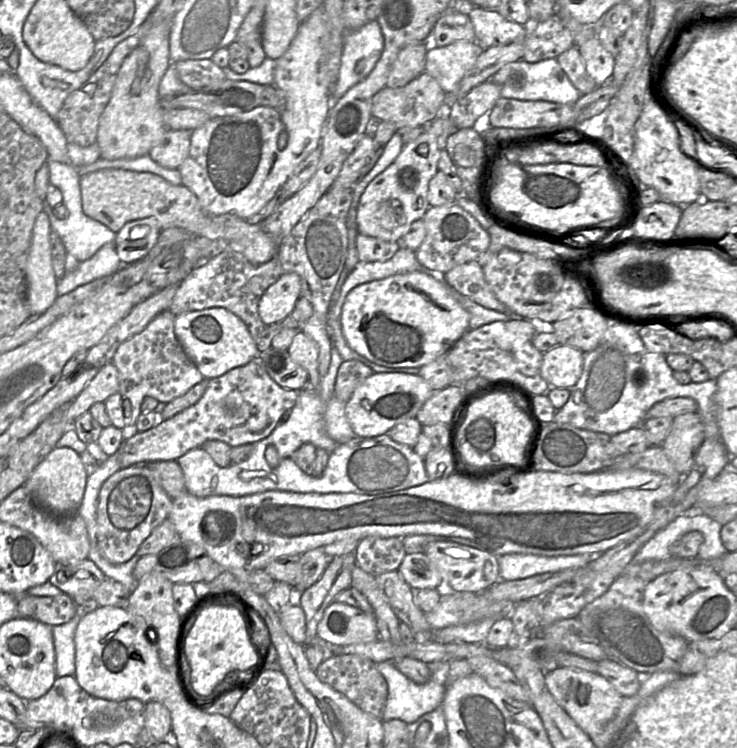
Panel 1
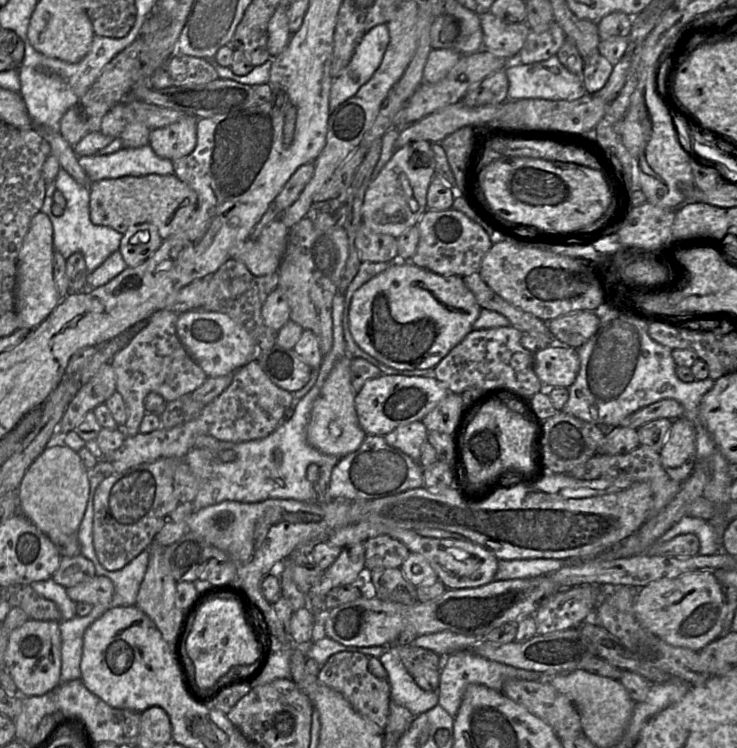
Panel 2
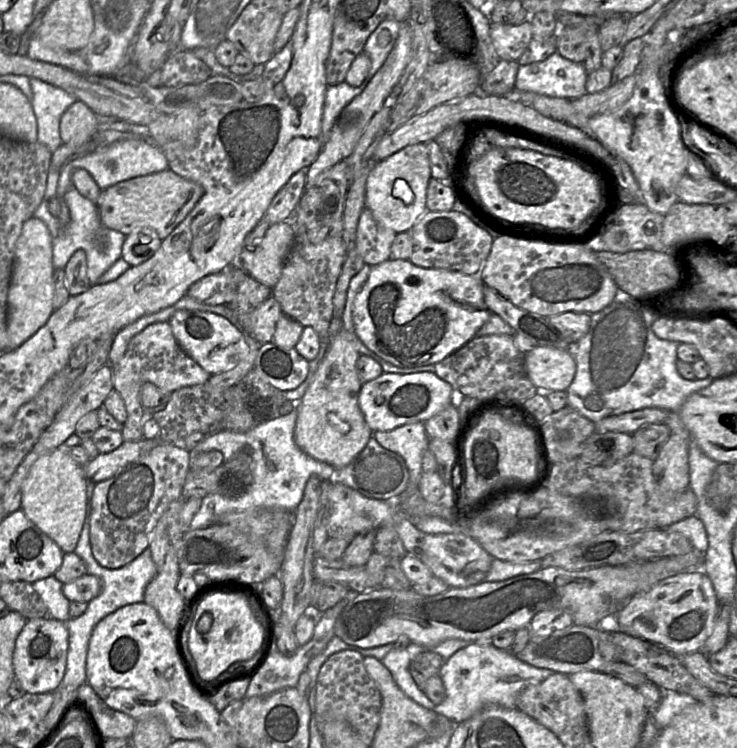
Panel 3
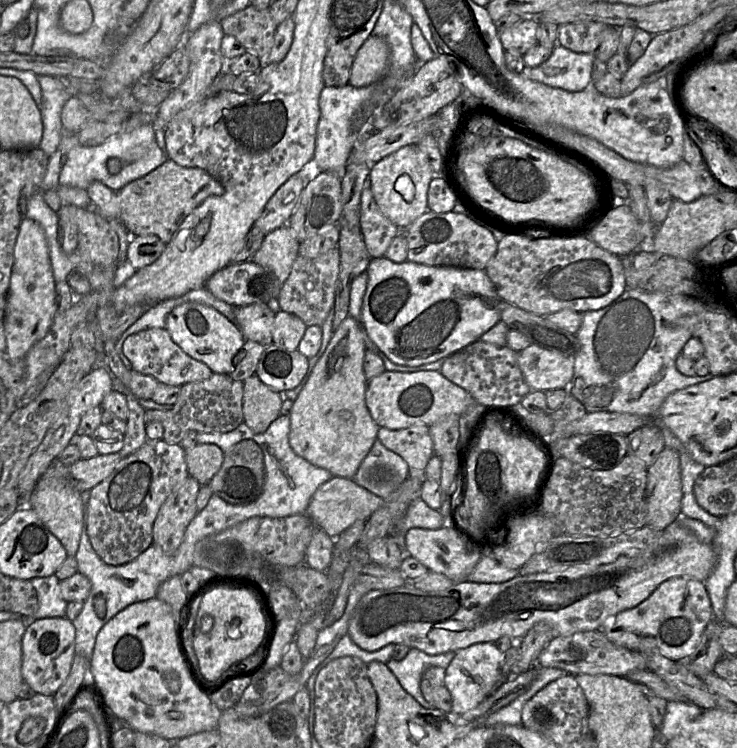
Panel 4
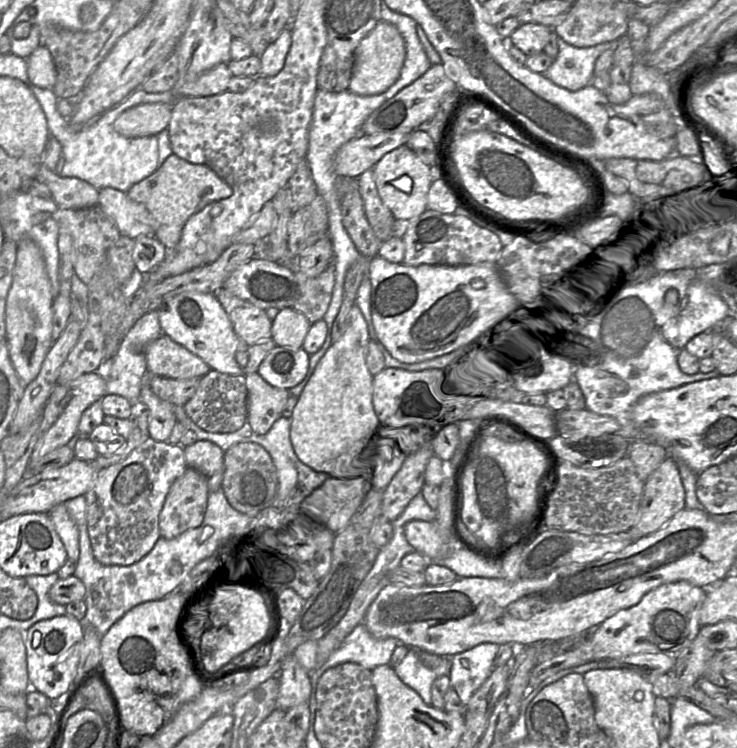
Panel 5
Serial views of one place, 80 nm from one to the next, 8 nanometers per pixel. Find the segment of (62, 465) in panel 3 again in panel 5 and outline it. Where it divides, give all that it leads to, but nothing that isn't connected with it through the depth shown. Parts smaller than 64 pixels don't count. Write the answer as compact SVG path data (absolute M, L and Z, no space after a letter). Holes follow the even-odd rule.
M65 504L56 505L48 515L64 545L68 559L76 563L79 559L79 531Z

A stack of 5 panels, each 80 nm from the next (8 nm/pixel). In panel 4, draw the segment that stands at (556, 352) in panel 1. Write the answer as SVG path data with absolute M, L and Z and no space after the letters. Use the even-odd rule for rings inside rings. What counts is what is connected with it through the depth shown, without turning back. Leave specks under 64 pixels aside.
M535 344L518 352L518 365L532 390L566 389L574 375L574 358Z

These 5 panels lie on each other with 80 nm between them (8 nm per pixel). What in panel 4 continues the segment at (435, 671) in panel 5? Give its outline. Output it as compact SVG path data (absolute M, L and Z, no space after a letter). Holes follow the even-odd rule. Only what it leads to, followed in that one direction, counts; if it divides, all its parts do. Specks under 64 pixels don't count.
M410 648L402 660L391 658L386 666L393 672L403 689L409 693L422 707L434 708L423 696L420 682L423 673L430 667L446 669L453 660L456 652L446 652L429 655L417 648Z

